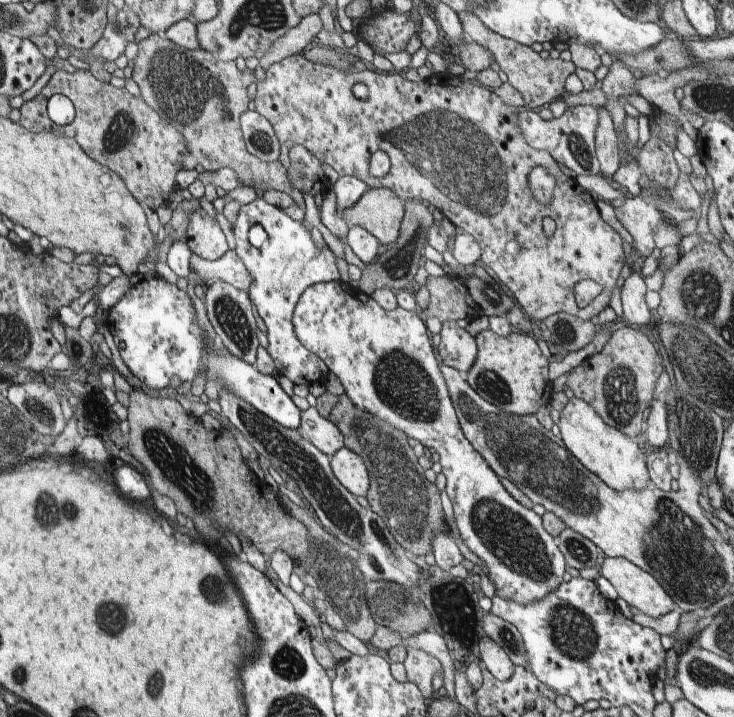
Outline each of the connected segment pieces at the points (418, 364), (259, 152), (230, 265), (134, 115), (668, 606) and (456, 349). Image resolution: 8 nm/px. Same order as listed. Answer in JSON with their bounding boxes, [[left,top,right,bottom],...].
[[292,280,567,605],[242,110,281,163],[190,249,253,292],[19,69,188,212],[602,557,678,618],[438,320,477,375]]

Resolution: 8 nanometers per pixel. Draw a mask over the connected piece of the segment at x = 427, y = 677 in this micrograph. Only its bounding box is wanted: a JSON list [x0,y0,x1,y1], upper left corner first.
[404,647,444,697]

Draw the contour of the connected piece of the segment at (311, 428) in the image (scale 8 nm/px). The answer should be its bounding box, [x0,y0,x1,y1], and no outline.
[299,407,345,458]

